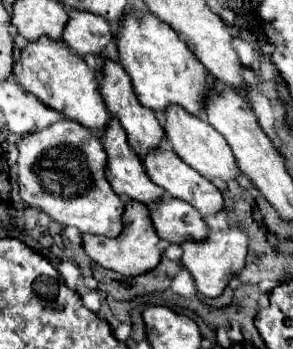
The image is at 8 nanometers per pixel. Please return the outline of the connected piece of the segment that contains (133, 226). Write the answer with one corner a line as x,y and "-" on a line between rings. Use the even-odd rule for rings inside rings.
126,203
126,211
124,211
124,231
120,235
120,239
108,239
108,237
96,237
96,235
84,235
84,251
90,255
92,261
96,261
98,265
112,269
124,277
136,277
142,273
152,271
162,255
158,249
158,235
154,231
148,207
142,203

